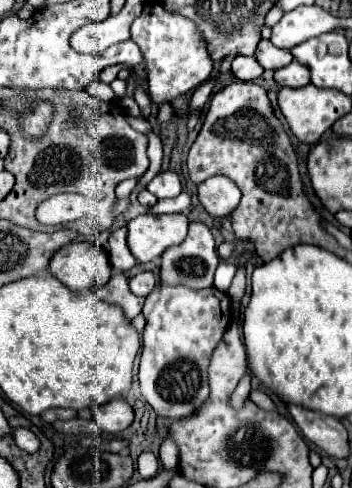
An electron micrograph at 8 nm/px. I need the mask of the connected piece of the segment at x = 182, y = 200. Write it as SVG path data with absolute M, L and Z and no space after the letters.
M183 191L181 195L173 197L173 199L159 199L159 203L149 211L153 215L161 215L161 213L183 213L187 207L191 205L191 197Z

